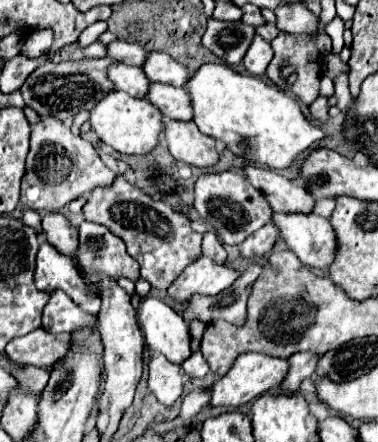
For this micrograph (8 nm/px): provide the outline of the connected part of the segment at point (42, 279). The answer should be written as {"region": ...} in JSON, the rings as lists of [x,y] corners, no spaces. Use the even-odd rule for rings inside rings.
{"region":[[[42,242],[36,256],[36,288],[42,292],[64,290],[82,310],[96,314],[100,310],[100,298],[88,294],[76,266],[68,256],[56,252],[48,242]]]}

